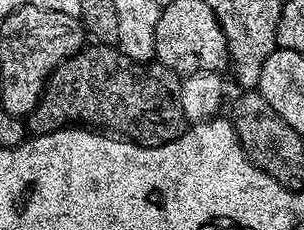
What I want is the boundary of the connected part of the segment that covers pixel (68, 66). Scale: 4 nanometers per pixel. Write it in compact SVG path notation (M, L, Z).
M90 43L50 72L36 107L30 112L28 129L37 135L63 127L101 127L137 145L163 145L175 141L188 125L180 107L181 86L182 77L168 67L134 61L112 45Z

